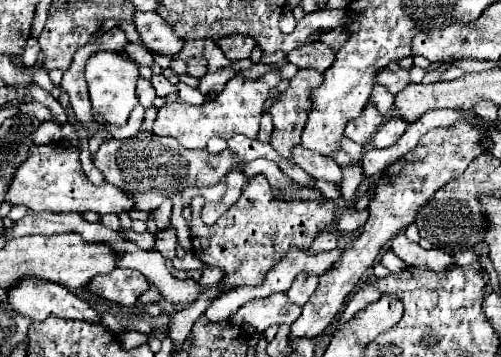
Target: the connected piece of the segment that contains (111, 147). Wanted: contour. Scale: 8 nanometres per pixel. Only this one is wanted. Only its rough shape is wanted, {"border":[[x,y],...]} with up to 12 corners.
{"border":[[172,137],[108,139],[92,163],[136,209],[206,187],[232,151],[186,149]]}

